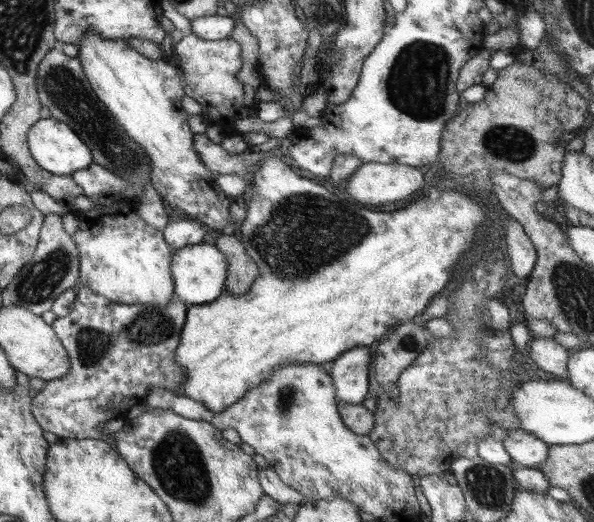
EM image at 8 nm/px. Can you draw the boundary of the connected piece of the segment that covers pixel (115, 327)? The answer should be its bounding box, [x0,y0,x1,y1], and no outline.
[31,282,188,439]

